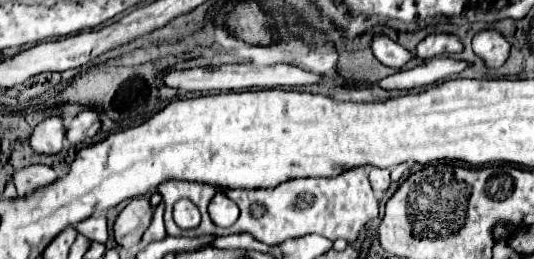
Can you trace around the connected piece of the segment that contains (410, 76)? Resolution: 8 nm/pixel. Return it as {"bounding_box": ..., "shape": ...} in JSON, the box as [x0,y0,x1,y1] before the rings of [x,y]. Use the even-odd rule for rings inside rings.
{"bounding_box":[379,58,471,90],"shape":[[[431,58],[411,70],[399,70],[383,78],[379,86],[385,90],[411,90],[411,88],[421,88],[421,86],[433,86],[433,84],[441,84],[453,78],[455,74],[465,72],[467,68],[471,68],[471,64],[465,60]]]}

